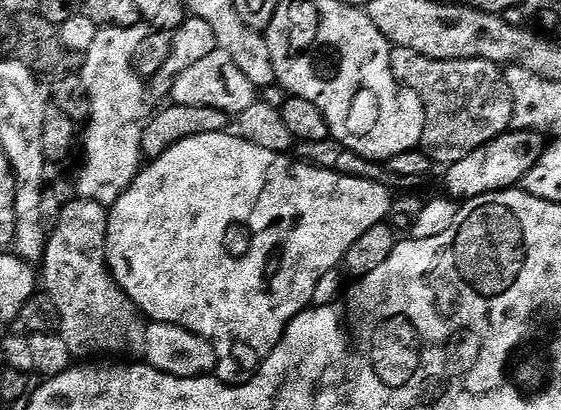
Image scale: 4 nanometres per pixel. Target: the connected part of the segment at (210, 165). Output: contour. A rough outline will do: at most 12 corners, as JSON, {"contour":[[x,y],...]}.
{"contour":[[230,131],[151,160],[106,264],[258,372],[390,216],[366,177]]}

